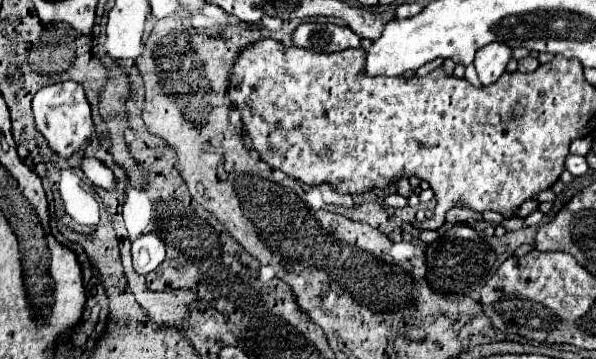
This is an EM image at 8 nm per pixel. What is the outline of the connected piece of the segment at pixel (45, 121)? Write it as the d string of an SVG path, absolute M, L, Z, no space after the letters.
M77 82L51 84L39 90L33 98L33 114L35 114L37 130L47 138L49 146L63 158L73 156L77 150L87 146L91 140L91 132L93 132L91 108L85 98L83 86Z

